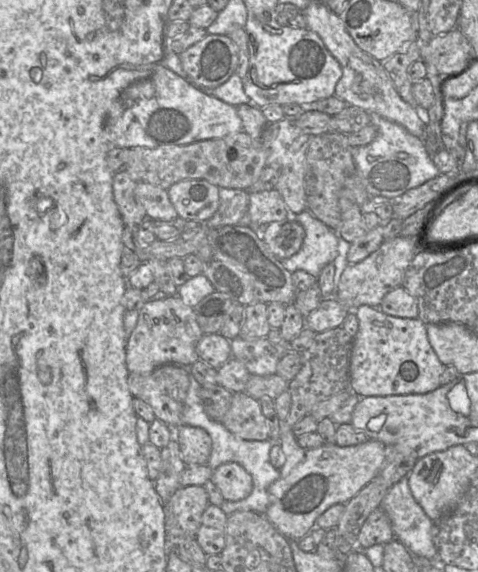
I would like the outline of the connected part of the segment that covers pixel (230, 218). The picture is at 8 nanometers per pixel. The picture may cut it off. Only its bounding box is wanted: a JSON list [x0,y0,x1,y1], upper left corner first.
[206,188,249,229]

